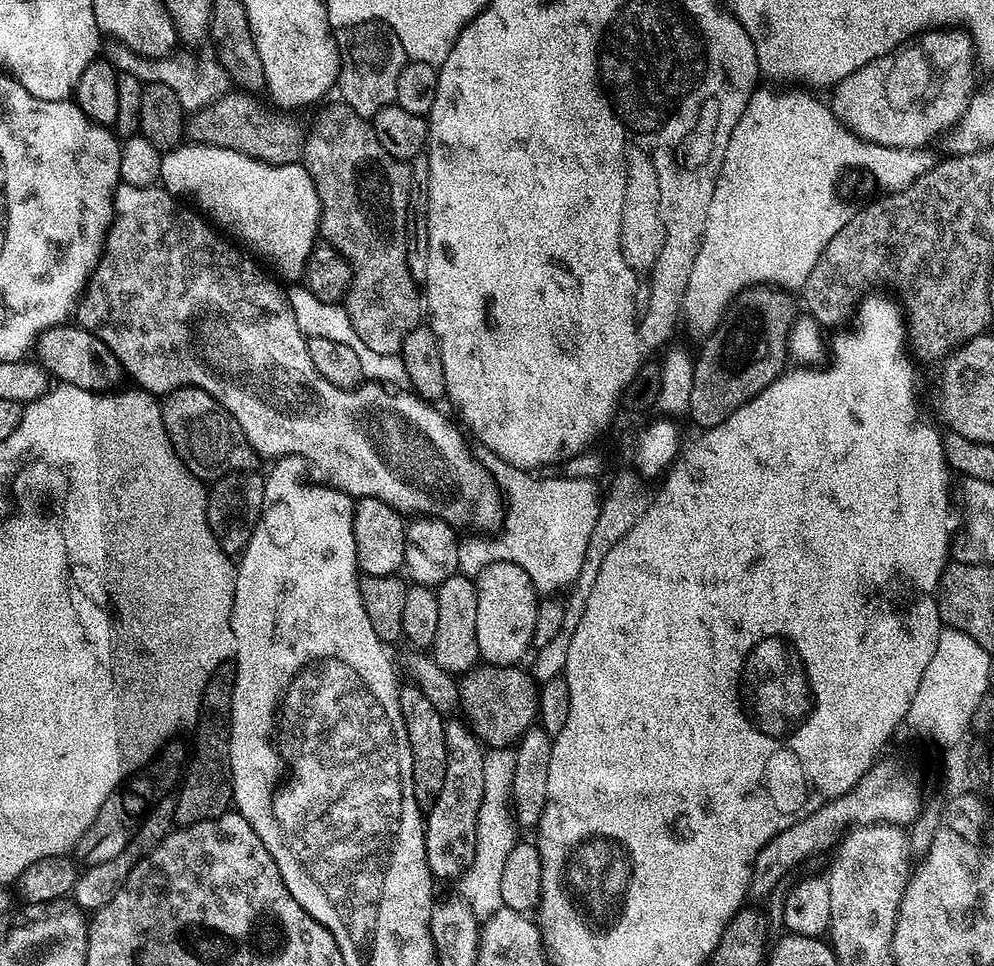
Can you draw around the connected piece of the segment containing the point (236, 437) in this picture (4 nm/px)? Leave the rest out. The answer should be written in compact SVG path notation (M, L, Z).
M179 388L167 393L160 405L166 434L182 462L198 479L205 482L221 480L231 472L251 472L257 467L255 450L246 442L242 426L206 390Z

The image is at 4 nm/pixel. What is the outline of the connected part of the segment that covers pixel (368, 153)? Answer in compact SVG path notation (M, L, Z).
M343 102L335 103L325 110L320 121L316 124L316 129L313 132L311 129L311 132L307 135L302 163L307 168L308 173L312 175L312 179L316 183L316 189L320 192L322 207L320 228L323 239L328 239L325 241L336 251L341 252L348 260L348 265L352 267L352 285L348 288L346 307L348 317L358 334L358 338L362 338L362 342L366 342L366 346L370 346L370 350L374 350L374 354L399 356L402 344L406 342L406 336L410 334L410 330L421 327L422 324L422 292L418 287L417 280L410 274L410 266L406 266L406 242L408 241L408 217L410 215L408 199L412 196L412 172L408 168L411 167L405 161L394 158L394 154L390 154L390 150L386 150L386 146L382 146L382 142L378 142L378 134L369 121L362 119L358 114L354 114L354 110L350 110L347 104Z

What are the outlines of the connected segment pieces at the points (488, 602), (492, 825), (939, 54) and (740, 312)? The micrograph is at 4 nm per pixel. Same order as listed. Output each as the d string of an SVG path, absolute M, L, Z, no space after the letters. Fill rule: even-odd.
M492 563L477 577L477 635L481 659L491 666L513 666L531 649L540 602L529 575L516 563Z
M488 750L483 761L483 795L478 811L477 848L473 864L459 881L459 895L469 904L475 916L487 918L502 907L502 872L506 858L518 843L518 825L512 815L512 783L514 782L515 751Z
M956 26L929 30L896 49L890 56L878 58L862 70L842 78L831 89L830 107L843 124L857 132L864 140L877 142L924 142L932 140L957 124L972 97L972 75L978 69L976 45L967 31Z
M753 284L750 288L744 288L732 299L727 310L724 312L720 325L713 332L707 333L704 345L700 348L700 356L695 357L694 382L690 395L687 415L697 424L697 429L707 430L726 422L738 406L750 402L770 382L779 380L789 363L788 336L795 326L798 310L792 301L793 293L779 286L770 284Z

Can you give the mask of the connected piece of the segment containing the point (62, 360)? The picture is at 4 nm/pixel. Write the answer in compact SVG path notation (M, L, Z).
M75 322L59 324L37 336L34 359L48 372L49 377L55 378L61 384L78 386L82 390L107 392L119 385L116 383L120 376L122 380L118 358L114 358L104 342Z

